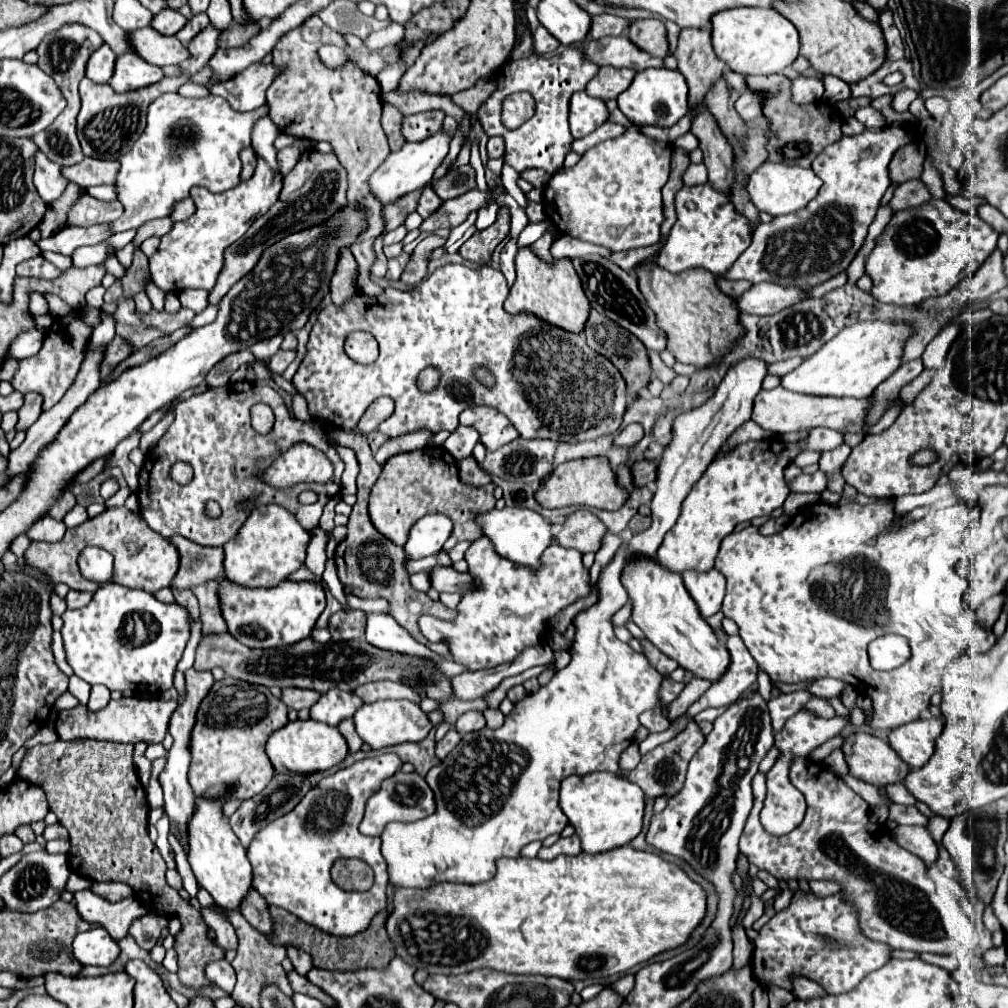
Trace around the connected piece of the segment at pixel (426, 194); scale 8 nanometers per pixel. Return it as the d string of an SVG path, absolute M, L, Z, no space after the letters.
M426 185L422 189L422 195L420 195L420 201L418 201L418 209L416 211L422 217L428 217L430 213L434 213L434 209L438 209L438 205L442 205L442 199L436 195L436 191L430 185Z

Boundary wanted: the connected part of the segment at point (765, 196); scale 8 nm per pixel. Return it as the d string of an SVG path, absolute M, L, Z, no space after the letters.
M762 163L752 175L748 183L748 195L750 201L756 205L758 211L766 211L770 215L786 215L802 209L810 203L810 199L816 197L822 181L816 177L812 169L800 169L800 167L788 167L780 163Z

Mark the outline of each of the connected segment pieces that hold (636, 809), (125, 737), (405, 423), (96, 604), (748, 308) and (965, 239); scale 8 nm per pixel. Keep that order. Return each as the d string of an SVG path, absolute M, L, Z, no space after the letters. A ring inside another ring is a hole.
M596 771L588 775L570 775L560 787L560 807L568 821L574 825L576 835L582 841L582 851L602 853L614 847L630 843L642 829L644 793L638 785L608 771Z
M122 697L118 701L110 701L100 711L90 711L86 705L78 705L74 709L58 713L56 719L56 733L64 741L72 739L104 739L104 741L116 741L116 743L160 743L166 735L170 715L178 707L176 701L164 701L164 699L136 699L136 697Z
M442 265L438 267L432 275L428 275L428 279L422 281L422 285L416 285L412 287L410 291L400 291L400 289L394 289L394 287L386 287L382 291L380 297L370 297L366 293L360 293L356 291L350 301L346 301L344 305L336 307L334 303L324 307L320 313L318 313L318 319L312 327L312 333L310 333L310 341L306 345L306 355L292 379L292 385L296 387L296 391L300 395L304 395L304 399L308 401L308 413L312 415L312 419L320 419L320 421L328 421L330 425L338 425L338 429L354 429L358 419L362 417L364 409L376 399L376 397L382 397L382 395L388 395L396 401L396 413L392 413L392 419L386 419L384 423L380 423L378 431L384 433L386 437L398 437L398 435L404 435L408 431L414 431L418 427L426 427L430 431L440 431L440 429L448 429L448 431L454 431L456 425L458 425L458 415L466 409L466 407L472 407L472 405L488 405L488 407L494 407L498 409L500 413L504 413L510 423L516 427L516 431L524 437L524 439L554 439L554 441L584 441L584 439L596 439L604 433L616 433L622 425L622 419L624 419L624 413L626 413L626 407L628 407L628 395L626 395L626 383L620 375L620 371L606 359L602 357L600 353L592 351L588 345L586 345L586 339L578 333L568 333L556 325L550 325L542 319L538 319L536 315L532 313L506 313L504 309L504 299L506 299L506 279L502 275L502 271L490 267L490 265L482 265L480 269L470 269L466 265ZM350 331L370 331L374 337L378 337L378 345L380 345L380 355L374 363L370 365L360 365L352 359L348 359L346 351L344 351L344 337L350 333ZM426 367L436 367L440 371L440 383L430 391L430 393L422 393L418 387L416 387L416 379L418 375L426 369ZM480 367L486 367L492 375L494 375L494 385L492 387L486 387L482 385L478 379L476 379L476 369Z
M86 547L78 557L78 567L82 575L90 581L98 581L98 591L94 593L92 601L86 607L66 611L62 615L64 621L62 637L68 663L74 669L74 673L90 685L100 683L106 685L110 691L162 693L172 687L176 665L182 659L182 653L190 639L190 627L192 627L190 613L180 603L160 603L154 595L142 589L130 589L126 585L112 581L114 579L112 561L114 557L110 557L108 551L98 547Z
M758 283L752 285L742 297L736 299L736 307L740 313L750 315L774 315L780 309L786 309L806 297L802 289L784 289L774 283Z
M944 199L896 211L864 263L874 285L870 293L876 301L890 305L916 305L924 299L946 295L958 281L980 269L996 243L998 231L992 225L954 209Z

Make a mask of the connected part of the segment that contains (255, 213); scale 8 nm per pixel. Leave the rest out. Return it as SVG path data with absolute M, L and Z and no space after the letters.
M270 117L258 121L252 131L251 145L257 155L257 166L254 175L240 183L238 189L230 189L226 193L212 193L204 187L192 187L190 197L196 203L196 213L186 221L178 221L172 229L162 237L158 251L150 257L150 273L152 281L166 295L182 293L186 289L214 289L218 281L218 273L224 265L224 251L234 241L238 241L250 225L266 215L270 207L278 201L282 191L284 175L280 173L276 154L272 145L281 132L274 129Z

